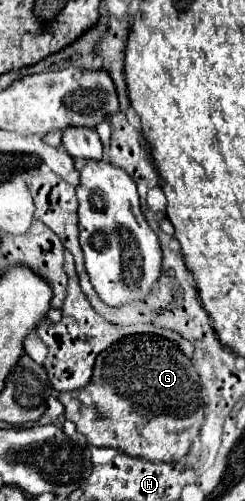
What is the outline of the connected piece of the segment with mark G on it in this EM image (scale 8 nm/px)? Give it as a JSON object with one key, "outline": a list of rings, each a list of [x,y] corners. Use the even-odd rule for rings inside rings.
{"outline":[[[147,334],[147,336],[127,336],[127,338],[121,338],[119,342],[115,342],[113,346],[109,346],[107,350],[103,350],[103,352],[97,356],[97,360],[95,360],[95,368],[93,368],[93,376],[91,376],[89,386],[85,386],[85,388],[81,388],[81,390],[69,390],[69,392],[65,392],[65,394],[59,394],[59,400],[61,400],[63,406],[65,406],[65,418],[71,420],[71,422],[77,426],[77,432],[81,432],[91,446],[115,448],[115,450],[121,450],[121,452],[125,452],[125,454],[129,454],[129,456],[139,456],[139,458],[151,460],[151,462],[177,462],[177,460],[181,460],[181,458],[189,452],[193,440],[199,436],[199,428],[201,428],[201,424],[203,424],[201,384],[199,384],[199,376],[197,376],[193,364],[189,362],[187,356],[183,356],[183,354],[181,354],[173,344],[169,344],[165,338],[153,338],[151,334]],[[119,382],[123,382],[123,386],[129,386],[129,384],[131,384],[131,386],[137,388],[137,390],[135,390],[137,394],[135,394],[135,400],[133,400],[133,402],[129,402],[129,398],[125,398],[125,390],[123,390],[123,386],[121,386]]]}

